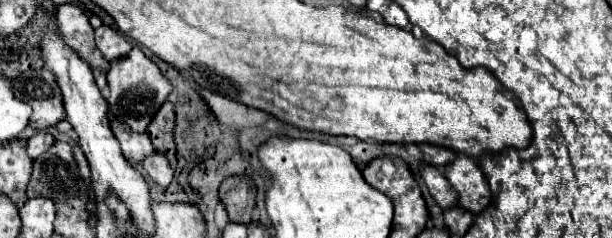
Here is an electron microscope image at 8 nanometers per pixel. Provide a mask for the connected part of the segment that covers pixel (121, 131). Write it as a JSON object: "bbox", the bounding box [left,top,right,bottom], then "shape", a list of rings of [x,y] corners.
{"bbox":[110,119,154,161],"shape":[[[110,119],[110,127],[112,127],[114,137],[122,145],[124,157],[134,159],[134,161],[142,161],[148,153],[154,151],[150,137],[146,133],[134,133],[134,131],[128,129],[126,123],[122,123],[118,119]]]}

